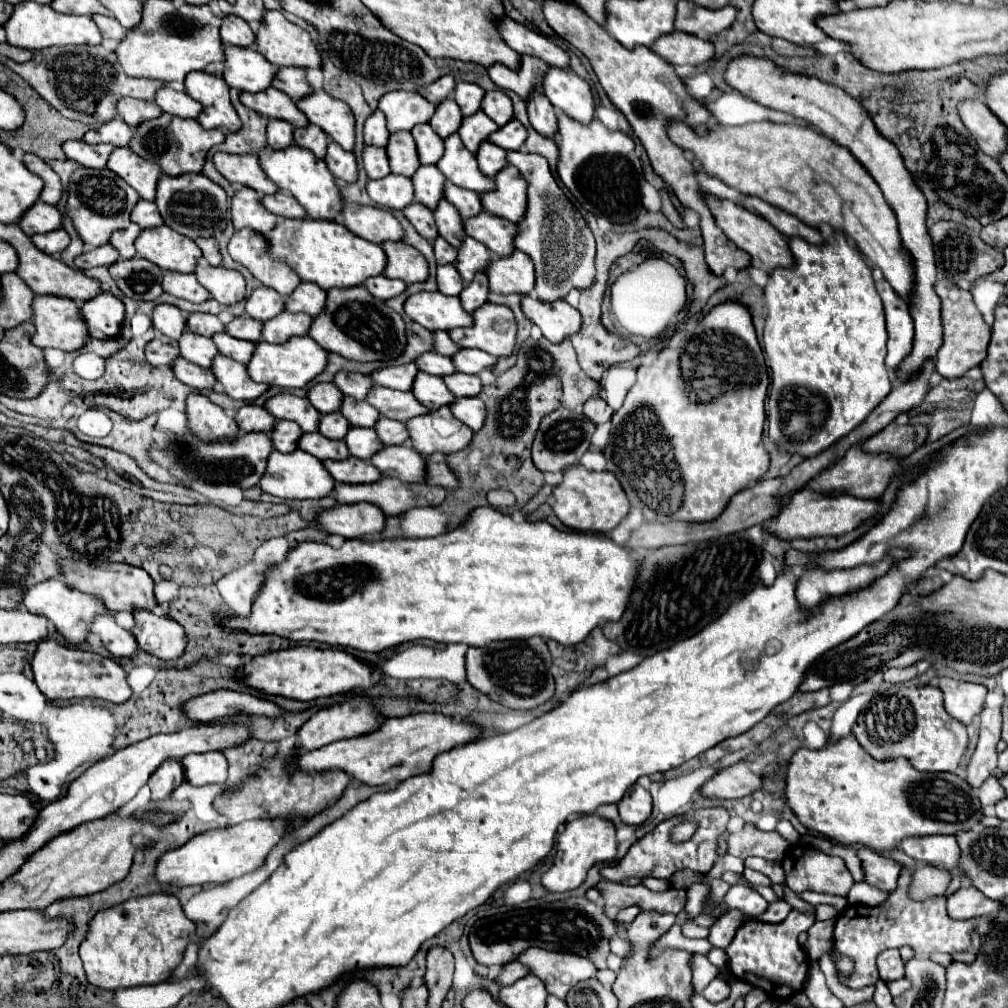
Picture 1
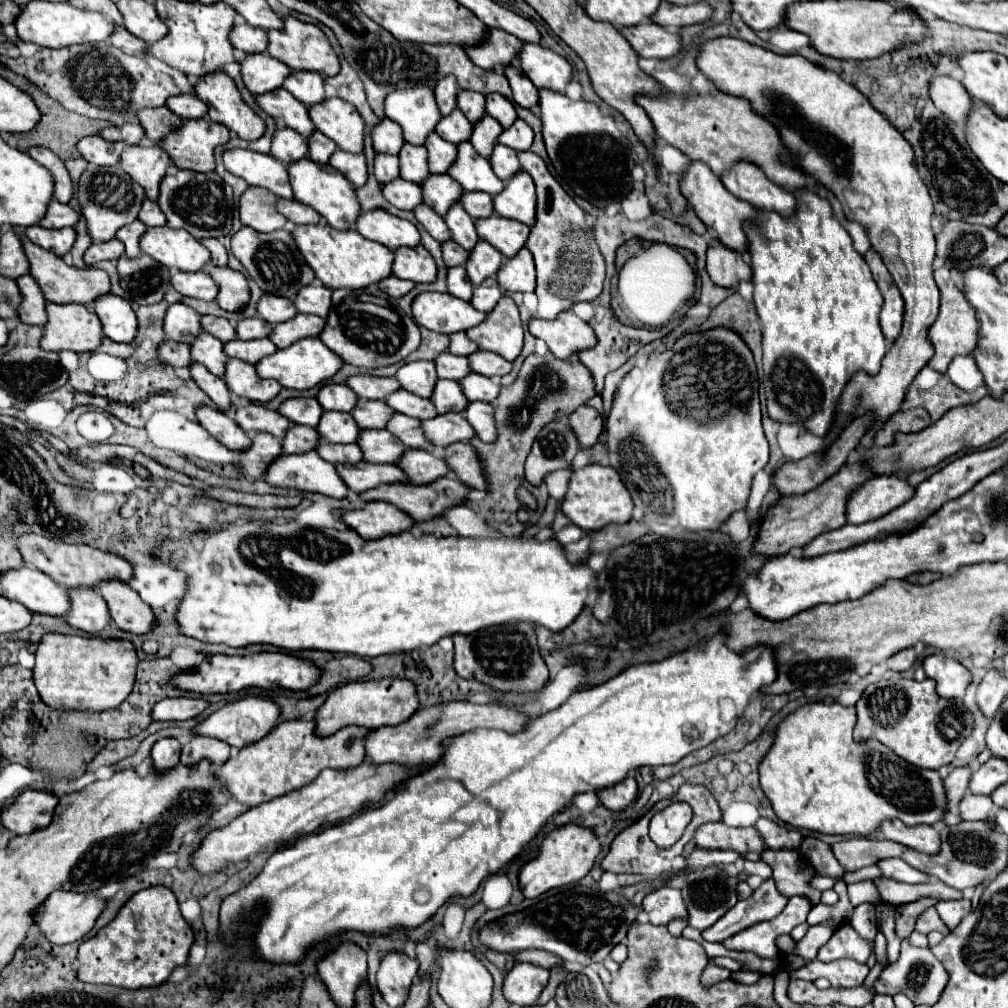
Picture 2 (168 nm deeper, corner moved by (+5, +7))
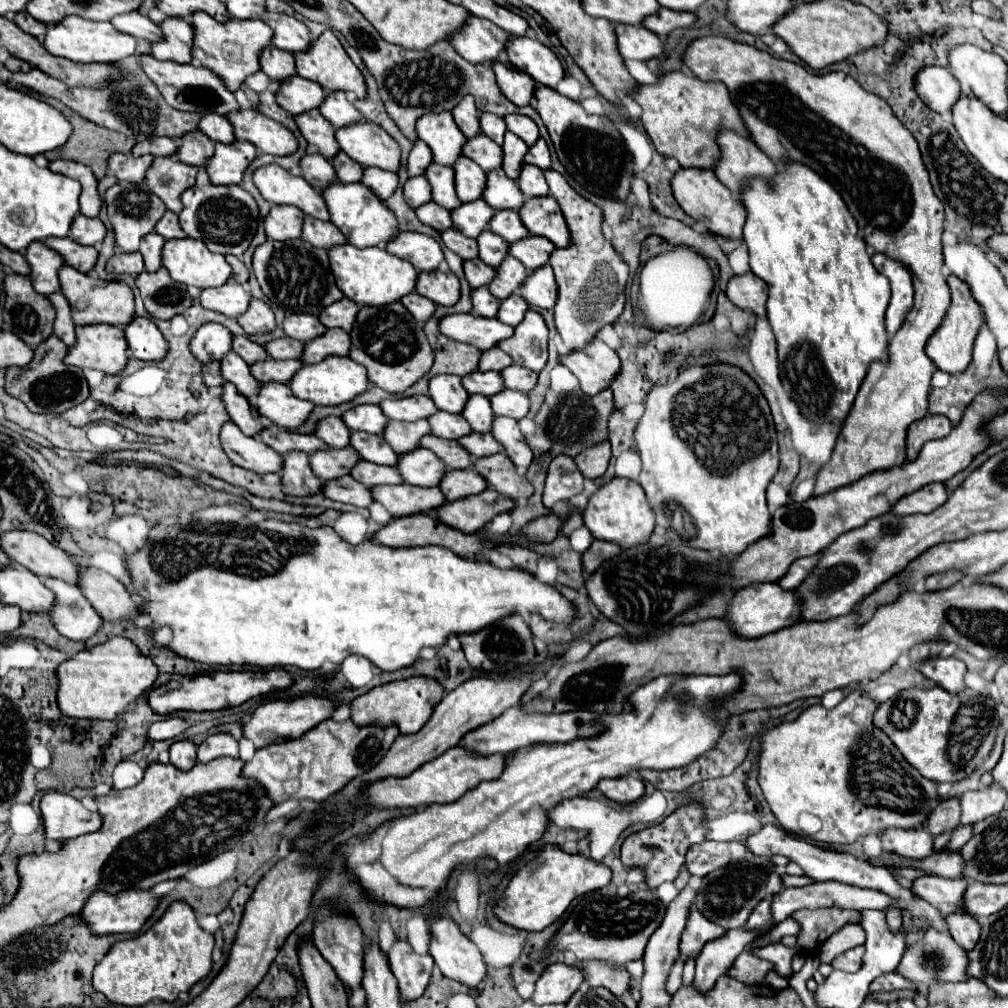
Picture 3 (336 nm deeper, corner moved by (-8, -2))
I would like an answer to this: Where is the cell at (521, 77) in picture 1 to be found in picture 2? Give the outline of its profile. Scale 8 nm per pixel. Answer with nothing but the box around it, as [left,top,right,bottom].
[466,29,522,71]

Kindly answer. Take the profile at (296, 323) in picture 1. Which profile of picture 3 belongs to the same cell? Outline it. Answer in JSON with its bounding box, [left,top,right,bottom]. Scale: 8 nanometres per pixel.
[303,328,351,364]

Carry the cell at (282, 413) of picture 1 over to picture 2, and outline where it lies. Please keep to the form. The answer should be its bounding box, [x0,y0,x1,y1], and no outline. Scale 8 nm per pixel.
[278,397,324,427]

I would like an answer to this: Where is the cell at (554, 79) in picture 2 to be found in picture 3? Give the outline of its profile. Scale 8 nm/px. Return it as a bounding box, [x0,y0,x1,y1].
[505,36,565,88]

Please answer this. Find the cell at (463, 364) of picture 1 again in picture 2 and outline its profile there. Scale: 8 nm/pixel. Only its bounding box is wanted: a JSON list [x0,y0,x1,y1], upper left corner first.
[468,351,512,377]

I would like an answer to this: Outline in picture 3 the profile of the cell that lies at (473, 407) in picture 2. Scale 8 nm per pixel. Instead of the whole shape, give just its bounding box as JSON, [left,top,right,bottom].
[491,416,533,472]

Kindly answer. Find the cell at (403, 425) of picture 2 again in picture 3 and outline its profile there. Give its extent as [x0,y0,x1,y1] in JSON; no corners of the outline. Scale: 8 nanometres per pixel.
[421,436,473,470]

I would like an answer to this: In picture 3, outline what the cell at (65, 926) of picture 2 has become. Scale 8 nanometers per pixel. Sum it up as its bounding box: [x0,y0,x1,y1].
[83,890,159,936]

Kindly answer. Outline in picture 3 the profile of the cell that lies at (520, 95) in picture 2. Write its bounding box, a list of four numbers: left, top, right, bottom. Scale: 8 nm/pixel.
[491,60,535,106]

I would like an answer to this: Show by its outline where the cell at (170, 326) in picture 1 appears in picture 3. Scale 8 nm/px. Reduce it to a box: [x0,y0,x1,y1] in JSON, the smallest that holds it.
[191,322,233,364]

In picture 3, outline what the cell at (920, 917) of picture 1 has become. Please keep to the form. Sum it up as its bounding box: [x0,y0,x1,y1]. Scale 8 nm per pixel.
[831,946,865,972]

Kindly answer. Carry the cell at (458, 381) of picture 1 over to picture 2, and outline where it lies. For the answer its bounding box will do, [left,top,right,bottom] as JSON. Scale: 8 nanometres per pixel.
[458,373,500,403]

